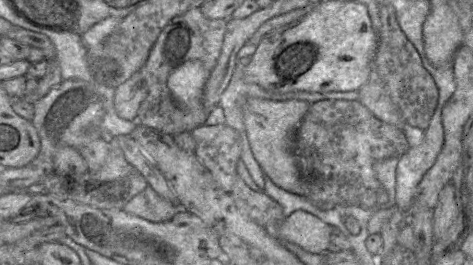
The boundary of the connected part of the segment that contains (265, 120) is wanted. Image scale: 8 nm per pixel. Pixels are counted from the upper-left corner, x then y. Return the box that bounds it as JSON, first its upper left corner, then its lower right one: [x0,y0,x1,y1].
[243,97,312,197]

